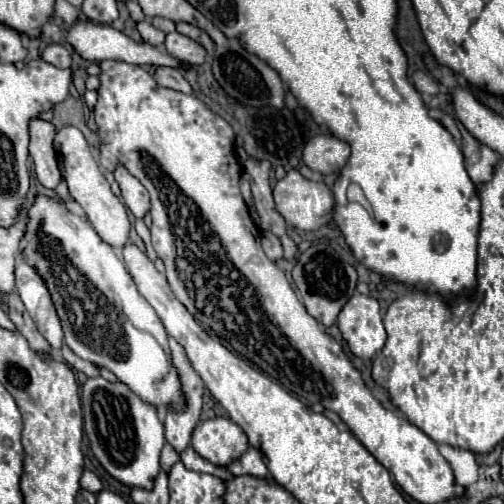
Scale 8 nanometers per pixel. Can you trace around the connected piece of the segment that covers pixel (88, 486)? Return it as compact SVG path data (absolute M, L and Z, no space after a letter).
M84 471L82 479L80 479L80 487L90 491L90 493L98 493L102 489L102 483L100 483L100 479L92 471Z

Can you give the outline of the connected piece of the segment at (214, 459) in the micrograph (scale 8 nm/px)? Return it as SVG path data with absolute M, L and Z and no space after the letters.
M216 417L200 423L194 429L192 449L212 465L228 467L248 449L248 439L234 421Z

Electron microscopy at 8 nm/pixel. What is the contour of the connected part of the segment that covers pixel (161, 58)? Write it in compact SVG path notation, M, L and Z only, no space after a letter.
M76 21L76 25L72 25L68 29L68 43L76 49L78 55L82 55L88 61L104 61L104 59L118 59L124 63L132 63L132 65L166 65L166 67L176 67L180 61L174 59L172 55L166 55L164 49L152 47L148 43L136 43L130 37L126 37L122 31L110 27L110 25L98 25L92 21Z

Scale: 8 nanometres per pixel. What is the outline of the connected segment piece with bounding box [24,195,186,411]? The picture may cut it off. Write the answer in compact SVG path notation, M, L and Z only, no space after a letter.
M44 195L36 197L34 205L28 209L28 217L30 221L26 225L26 237L24 237L26 261L42 275L42 279L46 279L46 287L50 287L50 295L62 321L66 345L78 357L109 369L116 375L118 381L128 385L148 405L182 411L186 403L178 371L172 367L170 361L168 333L156 311L138 293L132 275L118 259L114 249L100 239L100 235L92 229L90 223L82 221L78 215L72 215L64 203L56 203Z

